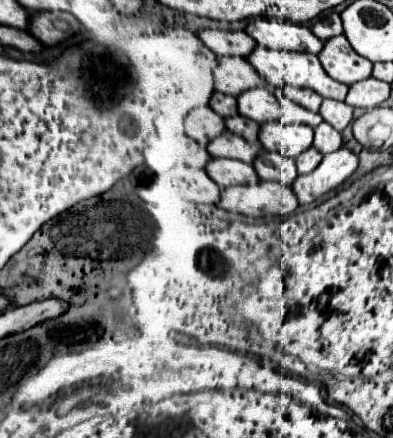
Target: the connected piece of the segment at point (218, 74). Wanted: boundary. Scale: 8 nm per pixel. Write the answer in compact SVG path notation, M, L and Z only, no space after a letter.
M219 57L213 73L215 73L215 91L225 95L237 97L239 93L253 87L273 89L259 77L259 73L251 69L251 65L247 65L243 57Z

